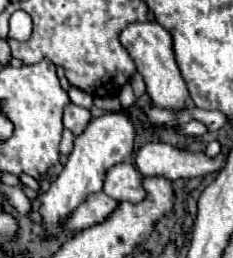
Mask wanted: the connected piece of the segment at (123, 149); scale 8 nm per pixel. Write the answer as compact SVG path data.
M126 109L102 113L100 117L92 119L84 129L84 133L80 133L74 139L74 151L70 153L68 163L64 165L62 173L56 177L56 181L44 195L38 195L29 187L22 186L22 190L29 198L38 197L41 203L40 214L44 219L42 227L46 229L46 235L56 235L58 231L62 231L58 221L70 215L78 207L78 203L82 203L90 193L102 191L102 173L106 173L110 165L122 163L130 157L134 149L134 137L136 137L136 121L134 117L128 115Z

